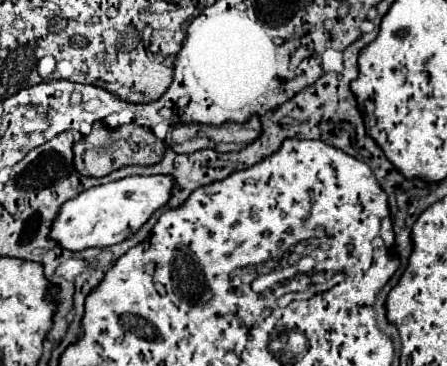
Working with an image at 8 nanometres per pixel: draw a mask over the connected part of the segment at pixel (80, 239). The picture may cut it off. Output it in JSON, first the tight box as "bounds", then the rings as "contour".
{"bounds":[49,175,173,251],"contour":[[[131,175],[99,187],[91,187],[61,207],[49,237],[69,251],[121,243],[137,233],[157,209],[167,205],[173,183],[173,175]]]}

